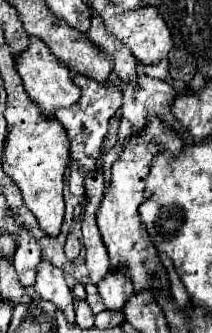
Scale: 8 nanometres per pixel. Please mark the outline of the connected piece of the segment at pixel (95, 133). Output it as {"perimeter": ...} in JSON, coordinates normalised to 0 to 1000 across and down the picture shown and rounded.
{"perimeter":[[[330,216],[340,246],[387,270],[387,288],[358,312],[321,324],[283,324],[255,336],[255,354],[302,378],[321,420],[330,420],[330,535],[321,535],[321,571],[349,589],[396,589],[396,529],[453,508],[453,489],[476,468],[481,420],[509,396],[509,366],[547,342],[547,330],[575,318],[575,276],[538,258],[538,246],[453,246],[415,228]]]}

